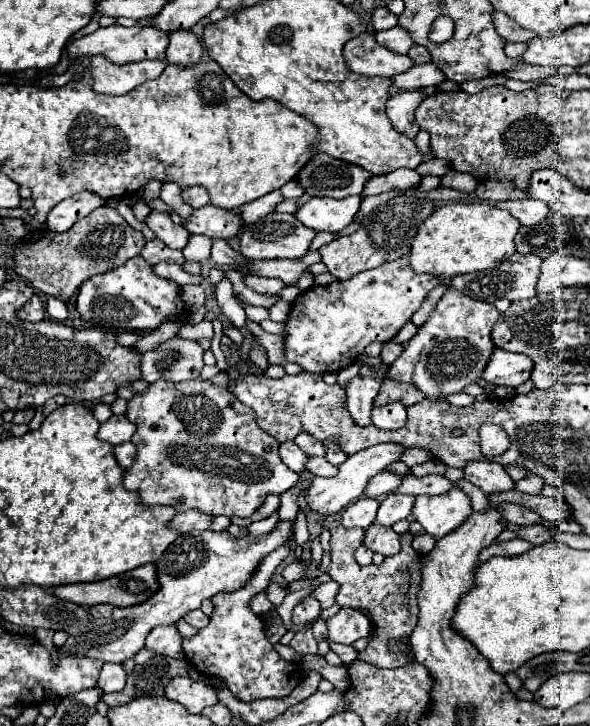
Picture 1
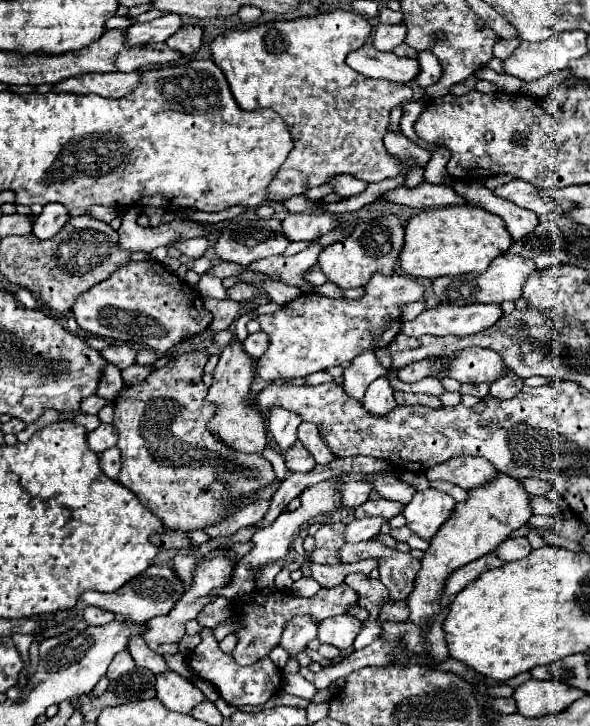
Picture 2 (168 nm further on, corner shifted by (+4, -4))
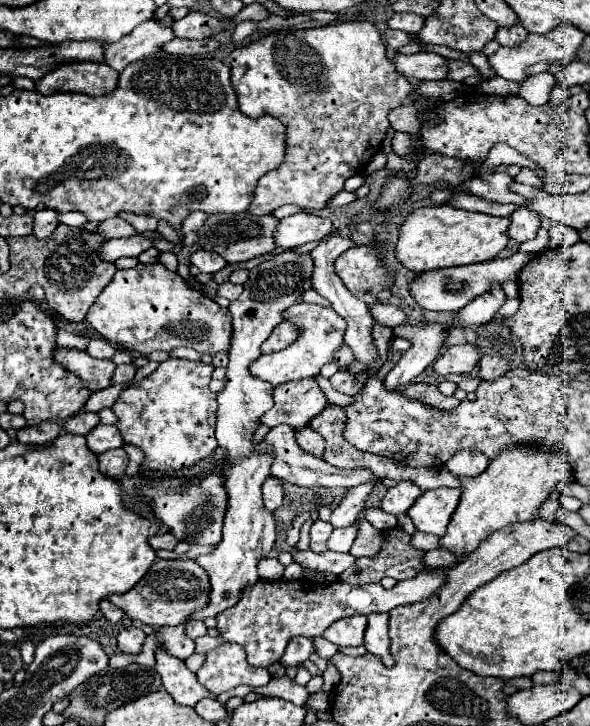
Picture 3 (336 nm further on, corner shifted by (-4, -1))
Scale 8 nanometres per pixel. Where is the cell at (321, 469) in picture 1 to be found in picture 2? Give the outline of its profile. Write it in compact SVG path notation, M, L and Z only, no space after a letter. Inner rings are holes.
M296 441L288 451L284 451L284 459L286 459L286 467L296 473L308 473L316 465L310 451L300 441Z

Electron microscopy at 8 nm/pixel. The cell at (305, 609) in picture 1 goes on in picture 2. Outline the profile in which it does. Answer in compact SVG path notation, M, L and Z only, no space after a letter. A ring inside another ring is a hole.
M306 615L296 617L296 619L288 621L280 647L284 647L290 657L296 657L300 651L304 651L308 647L308 643L312 639L316 639L316 629L318 629L318 625L312 623L312 619L308 619Z

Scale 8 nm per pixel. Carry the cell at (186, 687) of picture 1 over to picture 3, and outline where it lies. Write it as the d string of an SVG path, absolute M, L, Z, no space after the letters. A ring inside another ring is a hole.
M162 648L156 650L156 672L162 678L164 690L182 706L192 708L202 698L217 698L198 682L198 676L190 672L182 660L170 656Z

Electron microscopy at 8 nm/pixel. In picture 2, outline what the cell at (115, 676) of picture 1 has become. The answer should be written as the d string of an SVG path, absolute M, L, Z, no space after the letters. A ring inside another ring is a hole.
M120 651L120 653L116 653L116 657L112 659L106 675L108 675L108 679L112 681L112 679L118 679L122 673L126 673L126 671L130 671L130 669L134 669L134 659L132 659L132 655L130 655L128 651Z

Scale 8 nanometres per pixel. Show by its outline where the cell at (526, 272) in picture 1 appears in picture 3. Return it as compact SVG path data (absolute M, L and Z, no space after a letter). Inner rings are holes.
M516 252L510 258L496 258L488 260L482 264L466 264L466 266L456 266L456 268L442 268L442 270L430 270L420 274L412 284L410 292L416 298L416 302L426 308L426 310L448 310L448 312L458 312L464 308L468 302L472 302L476 296L488 292L494 284L502 286L504 282L518 282L520 268L532 260L530 252Z

